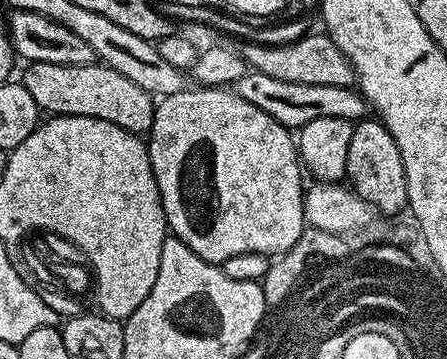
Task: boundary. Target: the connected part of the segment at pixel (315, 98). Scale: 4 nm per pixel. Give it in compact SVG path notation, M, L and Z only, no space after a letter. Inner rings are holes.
M249 69L239 81L231 85L233 92L243 101L251 101L263 113L275 117L283 126L299 129L307 125L307 121L315 121L319 117L339 117L350 121L366 118L367 104L360 90L343 85L298 85L292 81L279 81L276 77L266 77L264 73Z

